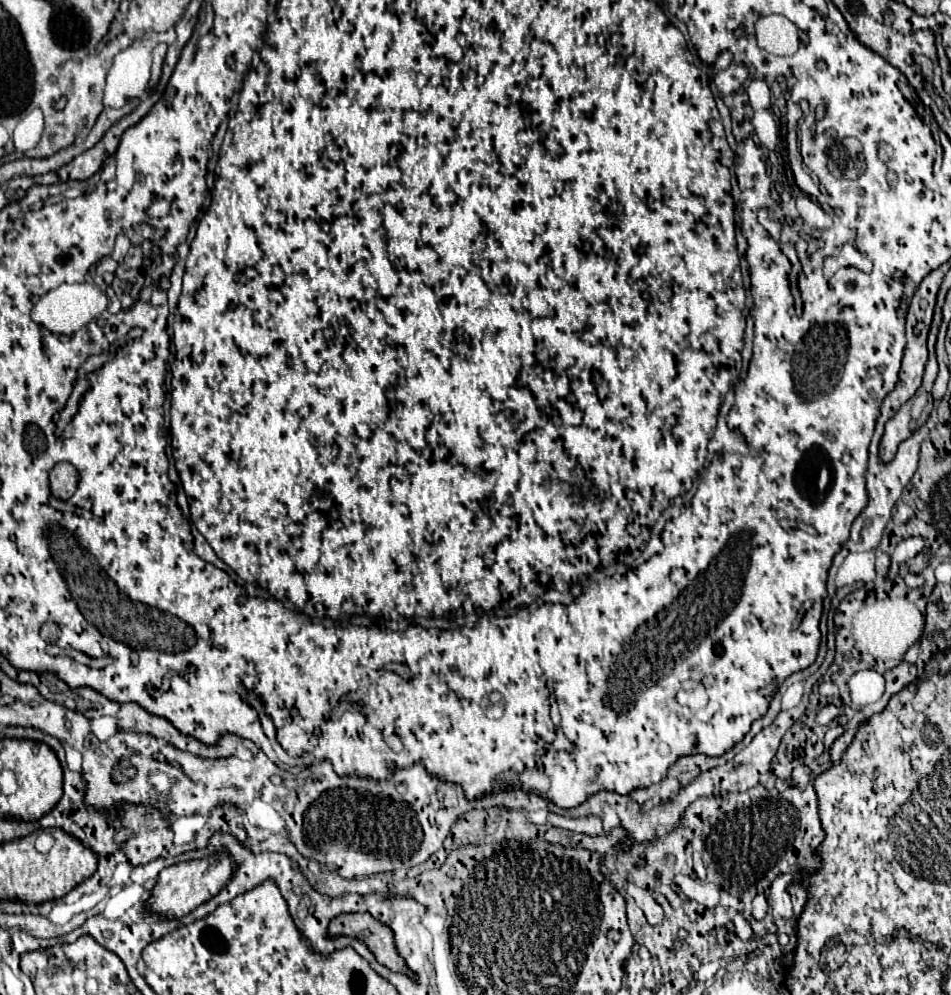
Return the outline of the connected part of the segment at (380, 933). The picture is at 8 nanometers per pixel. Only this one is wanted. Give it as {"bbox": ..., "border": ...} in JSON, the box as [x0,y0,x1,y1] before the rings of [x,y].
{"bbox":[329,913,411,973],"border":[[[341,913],[339,917],[331,919],[329,933],[357,937],[371,947],[377,961],[381,961],[385,967],[395,973],[411,973],[405,959],[399,957],[399,951],[395,949],[391,929],[387,929],[387,925],[383,925],[379,919],[371,917],[371,913]]]}

